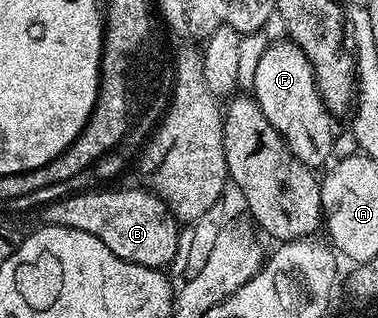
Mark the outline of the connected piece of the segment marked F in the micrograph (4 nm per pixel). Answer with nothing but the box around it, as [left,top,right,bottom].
[250,39,334,171]

